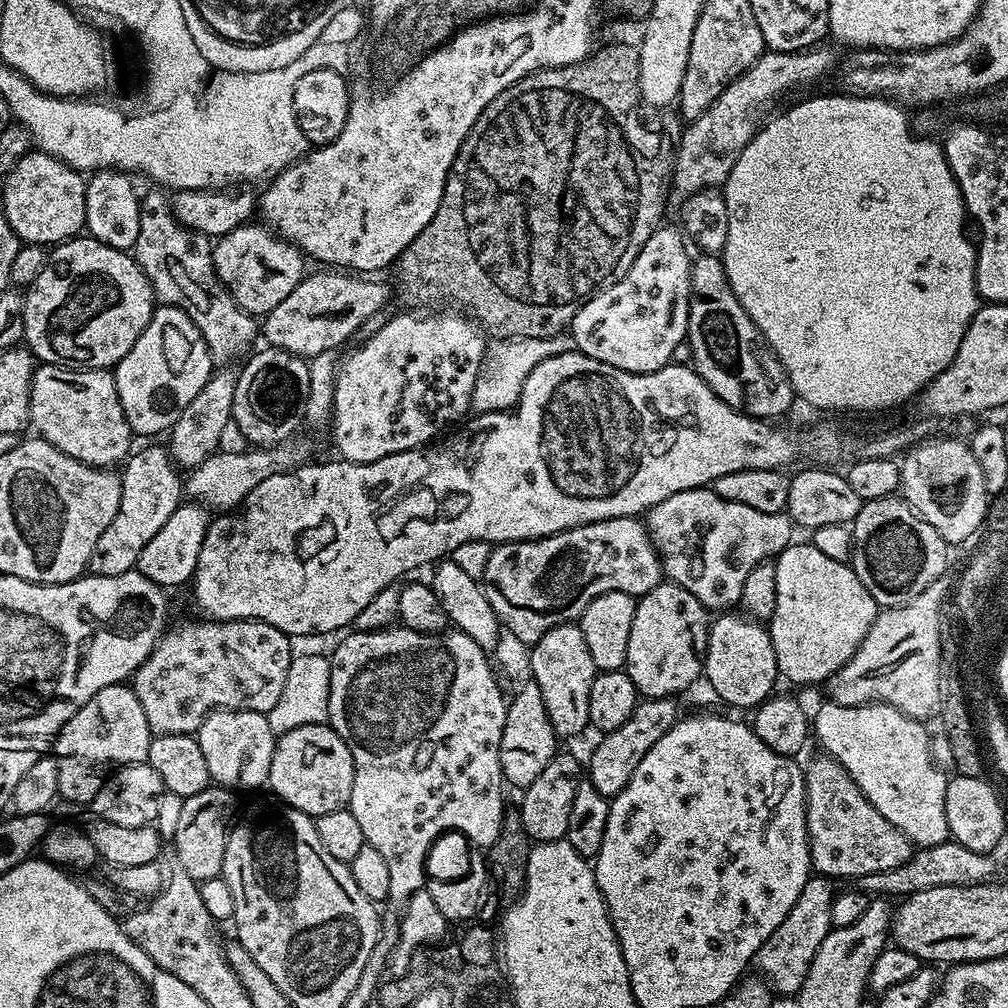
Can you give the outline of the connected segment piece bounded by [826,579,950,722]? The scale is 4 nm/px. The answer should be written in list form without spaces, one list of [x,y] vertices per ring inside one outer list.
[[[943,579],[936,580],[909,604],[877,611],[876,621],[850,662],[827,681],[831,703],[889,704],[921,722],[927,721],[927,716],[937,715],[942,704],[940,615],[944,612],[944,595],[950,592],[944,583]]]

